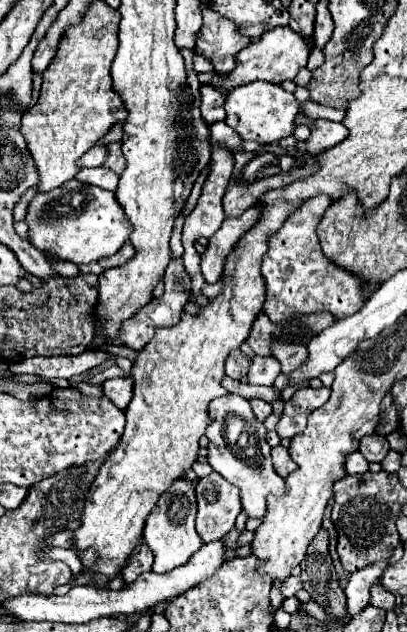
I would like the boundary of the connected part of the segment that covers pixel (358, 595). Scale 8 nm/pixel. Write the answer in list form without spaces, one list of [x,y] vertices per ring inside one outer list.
[[[386,560],[384,562],[376,562],[372,566],[362,568],[362,570],[358,570],[358,572],[352,574],[348,586],[344,588],[348,616],[356,616],[360,610],[364,610],[368,606],[370,586],[382,576],[384,568],[386,568]]]

